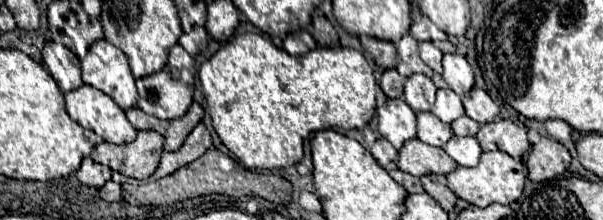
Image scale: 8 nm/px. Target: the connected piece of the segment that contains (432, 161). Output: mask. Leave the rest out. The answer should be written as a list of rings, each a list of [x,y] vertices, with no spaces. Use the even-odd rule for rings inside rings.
[[[411,138],[399,150],[399,164],[403,172],[413,176],[425,174],[449,174],[457,168],[455,160],[437,146],[429,146],[419,138]]]

